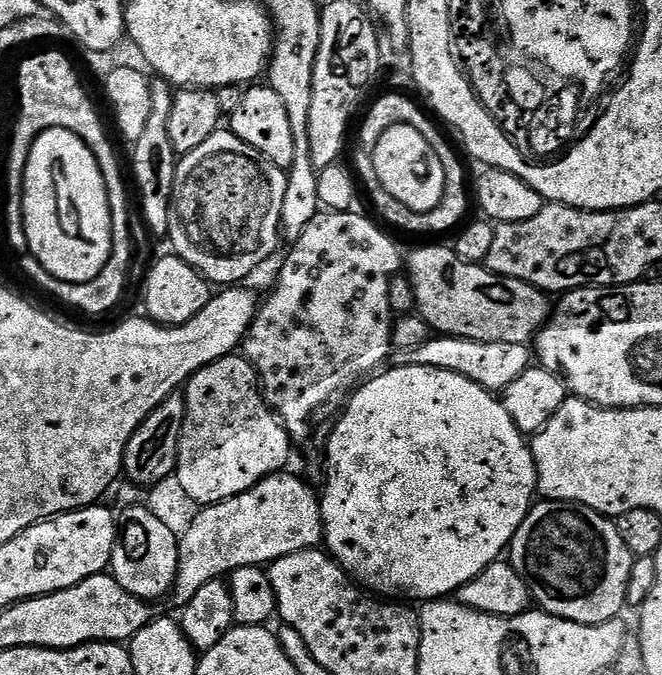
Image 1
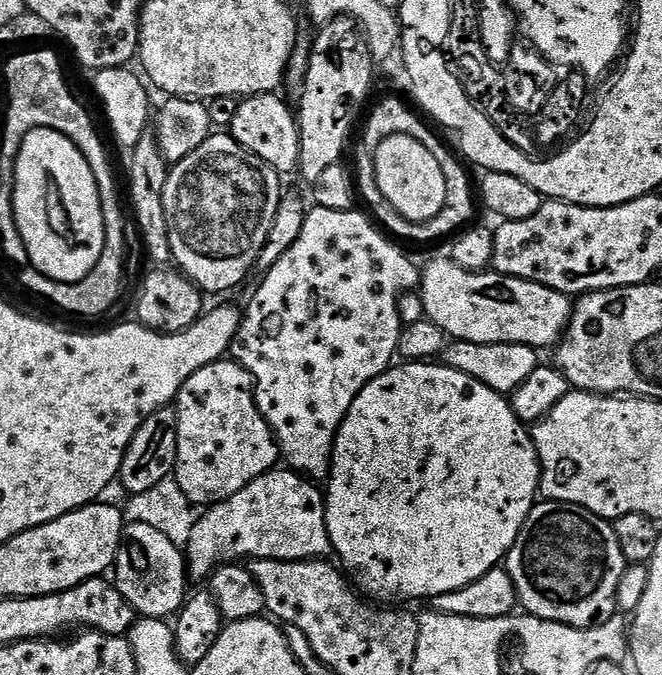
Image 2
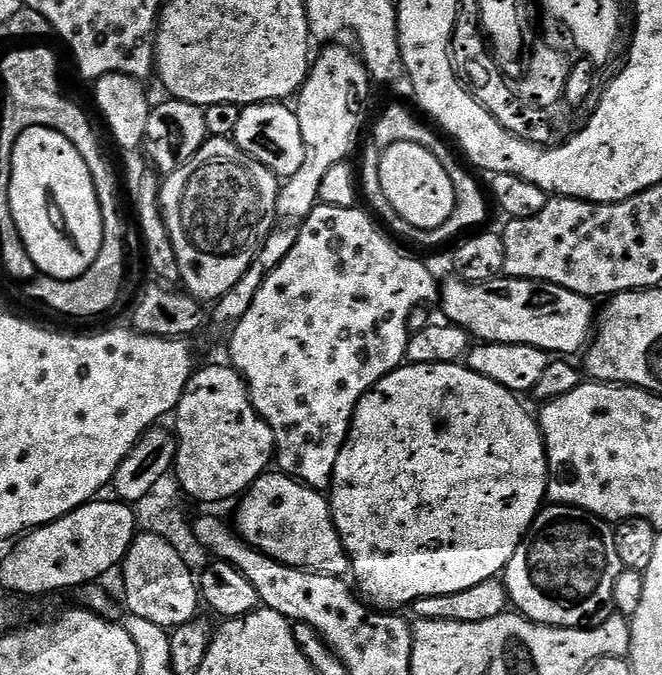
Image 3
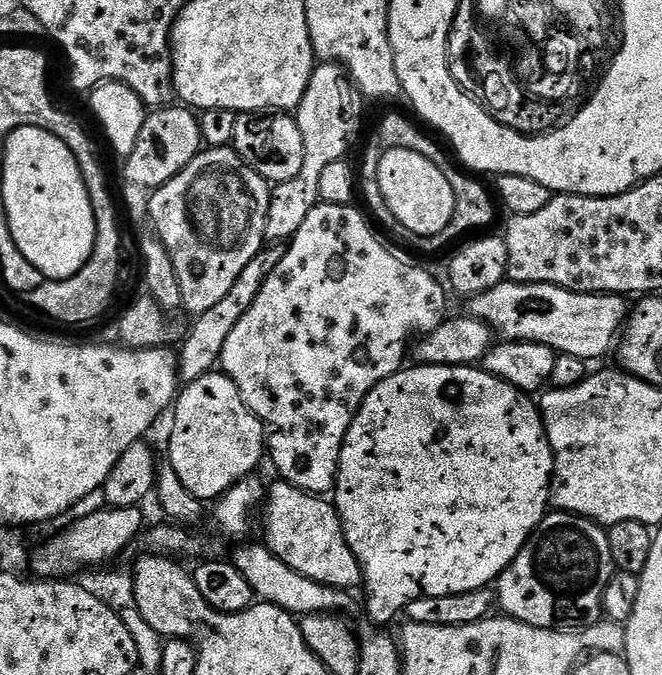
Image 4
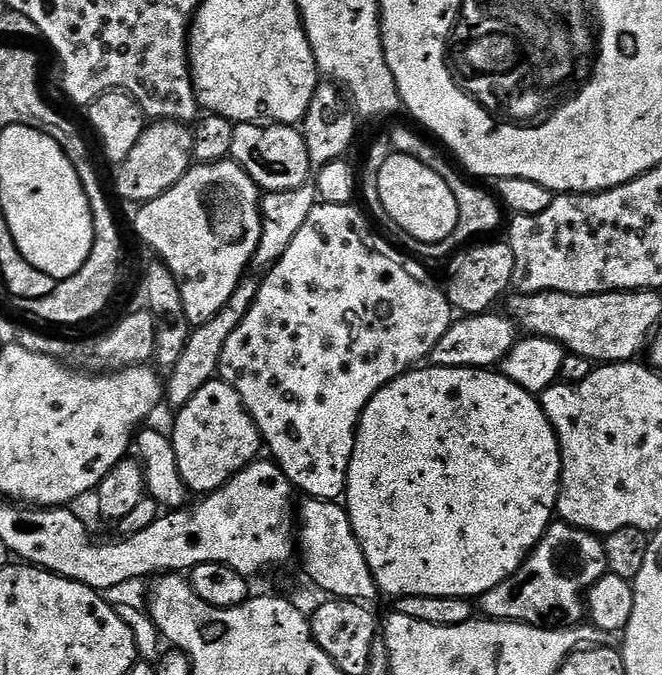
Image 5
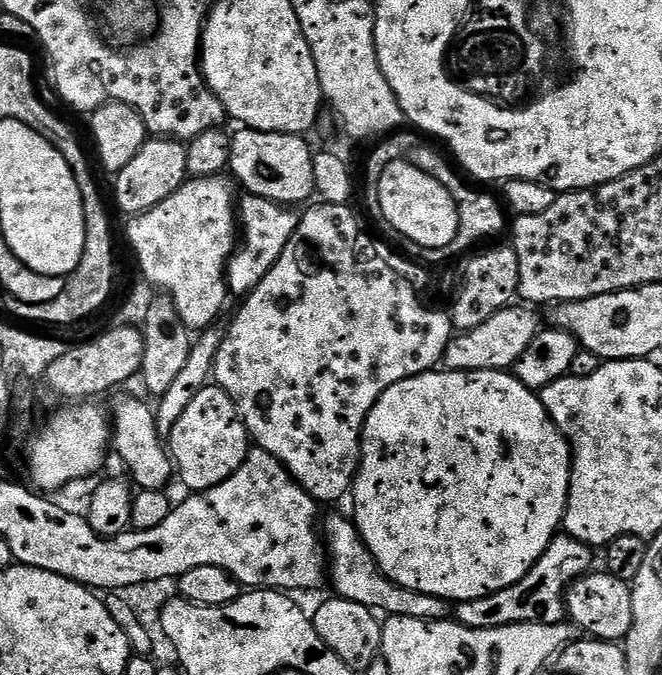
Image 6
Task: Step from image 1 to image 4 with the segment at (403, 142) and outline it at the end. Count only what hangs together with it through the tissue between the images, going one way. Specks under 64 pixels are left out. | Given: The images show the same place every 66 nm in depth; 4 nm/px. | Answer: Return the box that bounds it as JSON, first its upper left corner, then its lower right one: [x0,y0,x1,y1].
[374,148,456,236]

